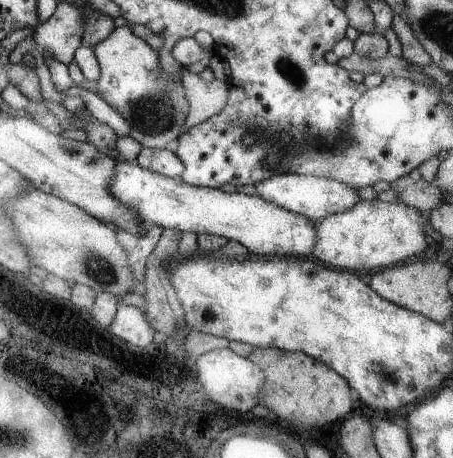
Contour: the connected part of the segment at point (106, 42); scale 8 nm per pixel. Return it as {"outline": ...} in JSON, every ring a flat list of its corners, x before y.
{"outline":[[130,25,115,28,93,51,100,65,99,97,129,121,132,127,129,137,136,139,143,148,164,150,169,141,182,134,188,118,190,103,182,79,162,74,159,51,135,36]]}

